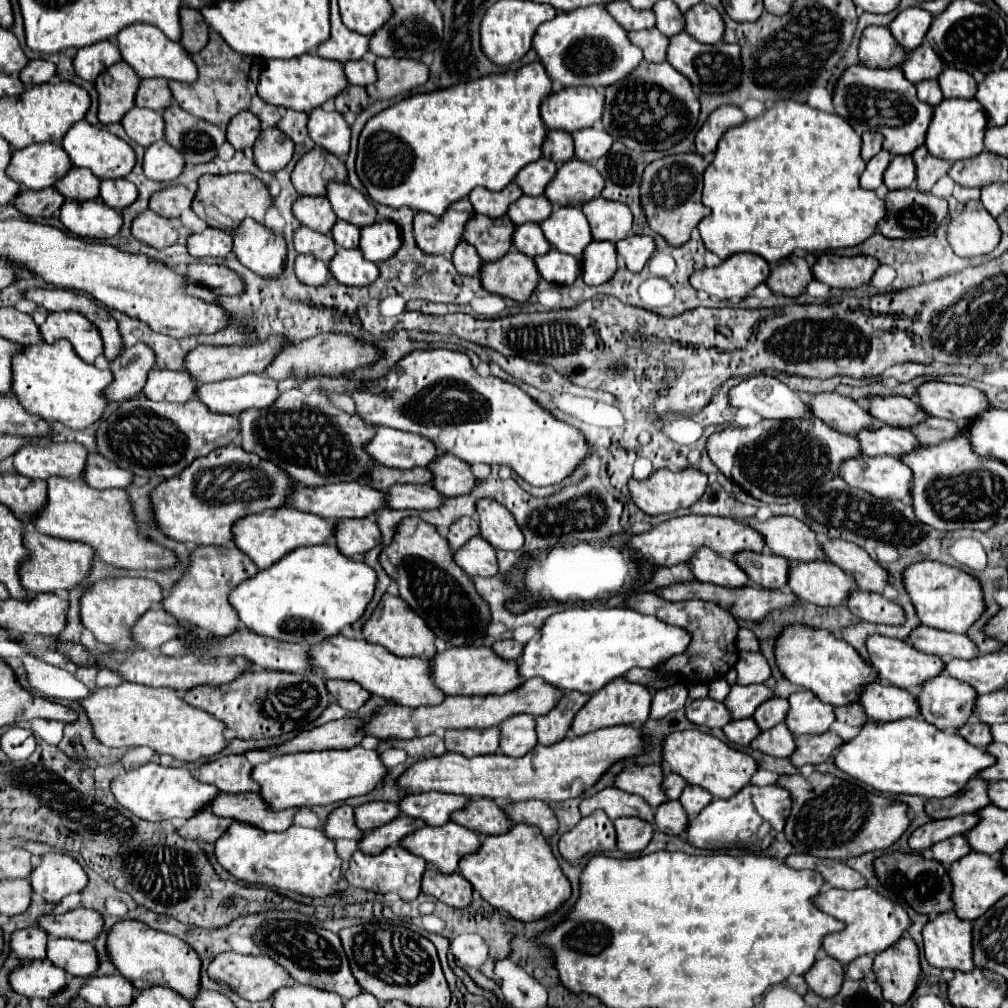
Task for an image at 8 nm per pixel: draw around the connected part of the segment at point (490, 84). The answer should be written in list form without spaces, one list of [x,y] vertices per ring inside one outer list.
[[[534,61],[520,69],[484,75],[468,83],[458,83],[456,87],[410,95],[376,113],[364,125],[358,141],[356,173],[372,201],[388,207],[406,205],[432,215],[442,215],[448,203],[468,197],[474,187],[502,191],[526,163],[540,157],[540,143],[544,143],[546,135],[540,103],[550,93],[550,77],[542,63]]]

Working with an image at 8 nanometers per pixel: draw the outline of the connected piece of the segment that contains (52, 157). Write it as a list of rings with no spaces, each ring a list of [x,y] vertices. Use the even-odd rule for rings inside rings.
[[[32,143],[24,149],[12,151],[6,173],[20,187],[44,189],[52,187],[70,171],[72,163],[66,151],[54,143]]]

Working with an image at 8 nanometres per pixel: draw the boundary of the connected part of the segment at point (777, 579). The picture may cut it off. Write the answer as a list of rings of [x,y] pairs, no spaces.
[[[744,551],[740,555],[734,555],[736,563],[748,571],[748,577],[752,583],[764,587],[764,589],[782,589],[788,583],[790,573],[790,561],[772,553],[752,553]]]

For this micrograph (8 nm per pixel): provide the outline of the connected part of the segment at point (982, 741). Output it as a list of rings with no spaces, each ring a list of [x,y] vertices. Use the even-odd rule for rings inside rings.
[[[976,721],[976,723],[968,723],[968,727],[962,727],[958,731],[962,737],[968,737],[968,741],[978,747],[978,749],[984,749],[992,743],[992,733],[990,733],[990,725],[982,723],[982,721]]]

